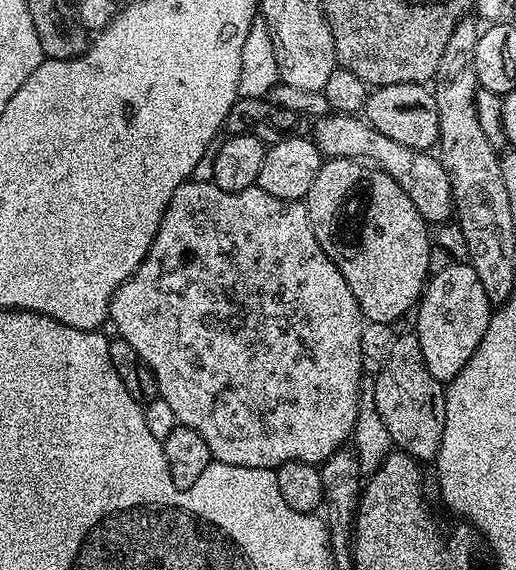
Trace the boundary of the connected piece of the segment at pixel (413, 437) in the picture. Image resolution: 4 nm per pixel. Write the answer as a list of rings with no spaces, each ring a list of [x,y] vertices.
[[[415,333],[395,335],[386,362],[374,375],[375,403],[392,437],[393,447],[409,454],[417,463],[431,463],[440,450],[442,432],[446,428],[446,386],[430,376],[430,368],[426,368],[426,360],[422,360],[422,344],[418,344]]]

